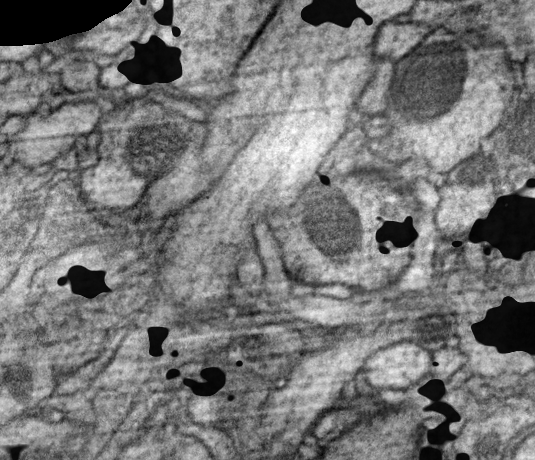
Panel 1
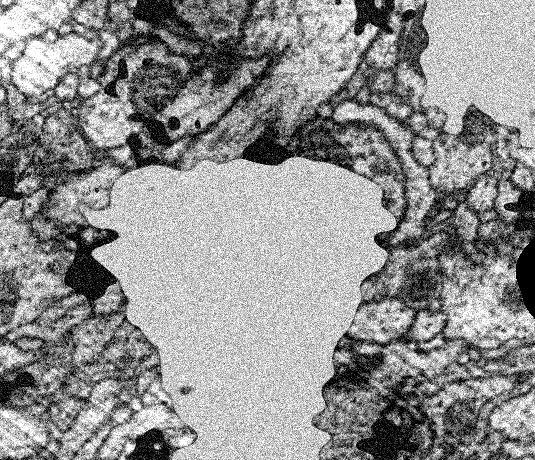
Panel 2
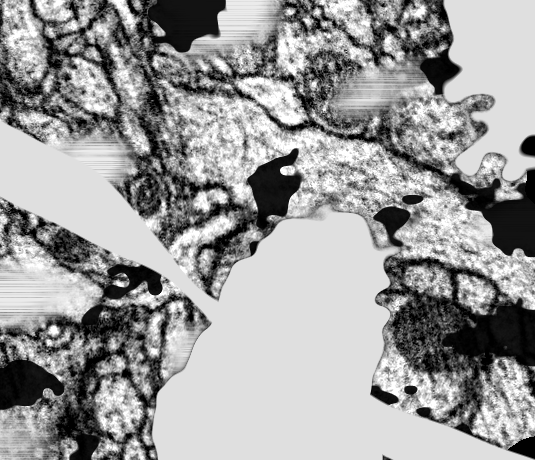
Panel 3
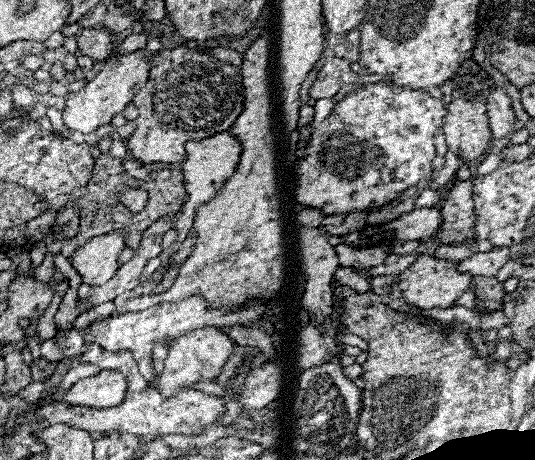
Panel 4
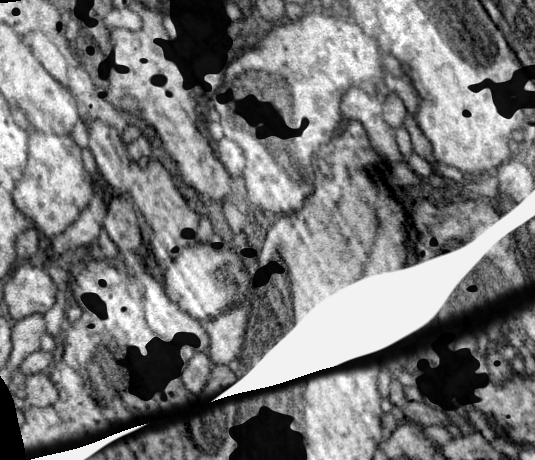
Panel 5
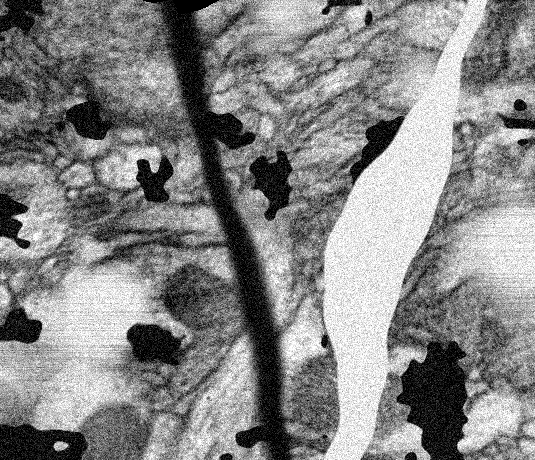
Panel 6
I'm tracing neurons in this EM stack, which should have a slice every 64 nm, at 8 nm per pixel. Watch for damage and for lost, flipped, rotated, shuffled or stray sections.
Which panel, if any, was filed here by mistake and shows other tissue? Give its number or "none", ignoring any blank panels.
5

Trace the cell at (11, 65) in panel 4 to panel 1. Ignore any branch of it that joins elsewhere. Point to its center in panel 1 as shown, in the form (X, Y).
(0, 73)

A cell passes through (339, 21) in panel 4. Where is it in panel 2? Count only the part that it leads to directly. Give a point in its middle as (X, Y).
(383, 54)

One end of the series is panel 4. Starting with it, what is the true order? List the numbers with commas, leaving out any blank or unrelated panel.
4, 3, 6, 1, 2

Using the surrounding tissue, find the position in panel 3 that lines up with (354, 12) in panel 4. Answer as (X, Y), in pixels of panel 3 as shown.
(422, 287)

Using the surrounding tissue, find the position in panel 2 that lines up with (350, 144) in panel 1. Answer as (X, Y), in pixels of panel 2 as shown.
(351, 97)

